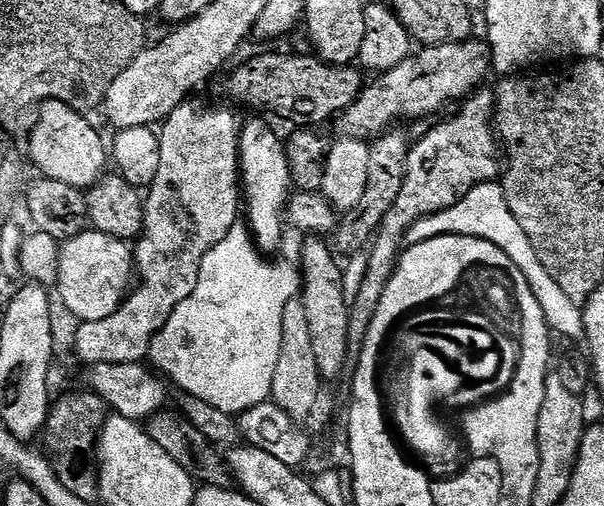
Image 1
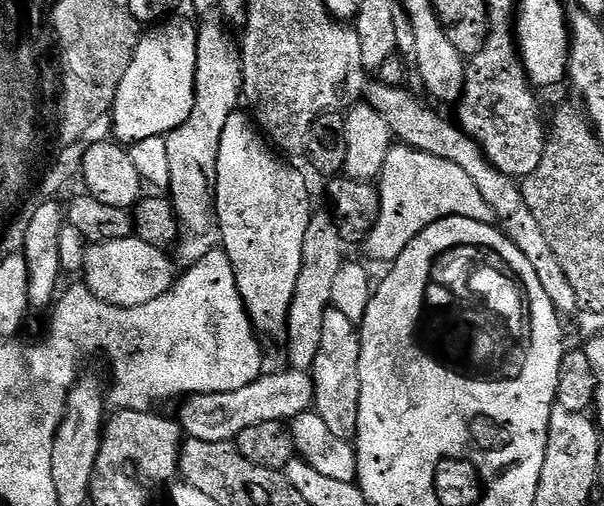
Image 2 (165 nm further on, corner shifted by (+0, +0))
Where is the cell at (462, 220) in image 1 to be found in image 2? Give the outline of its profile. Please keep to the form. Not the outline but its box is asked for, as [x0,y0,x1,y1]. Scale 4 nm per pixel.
[366,143,494,260]

